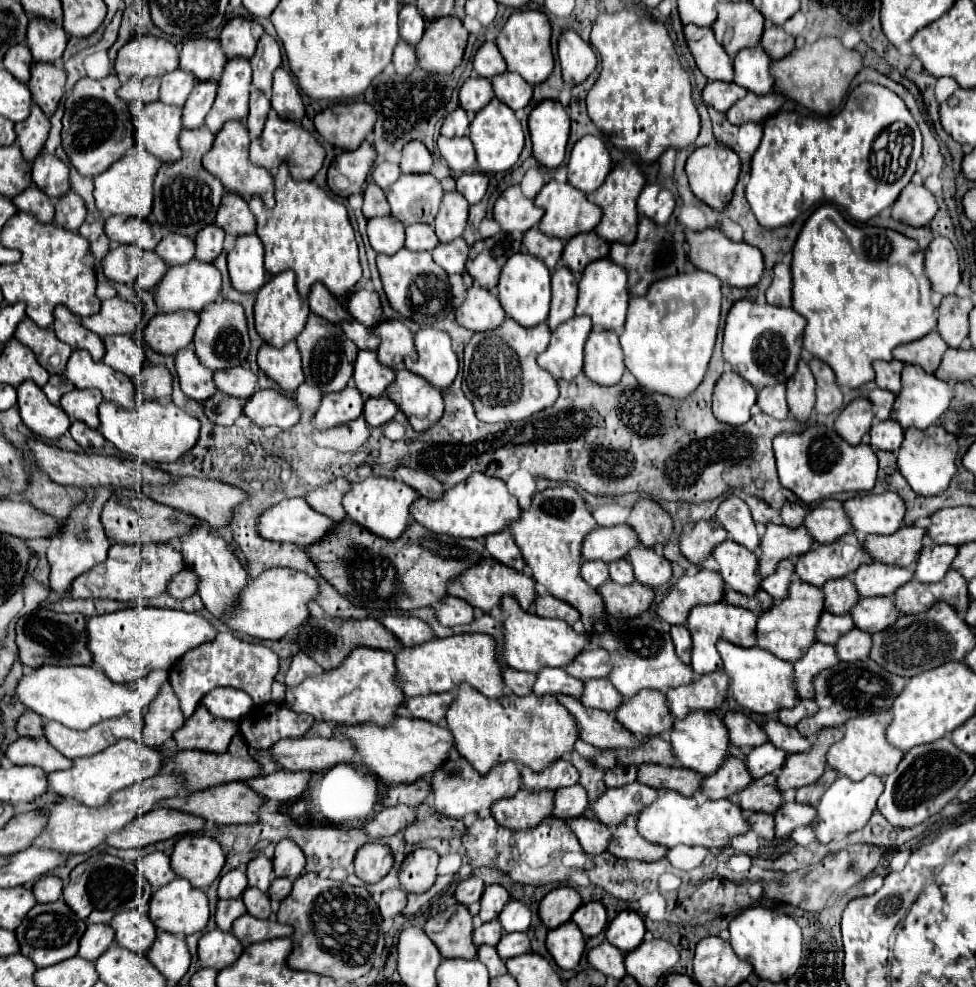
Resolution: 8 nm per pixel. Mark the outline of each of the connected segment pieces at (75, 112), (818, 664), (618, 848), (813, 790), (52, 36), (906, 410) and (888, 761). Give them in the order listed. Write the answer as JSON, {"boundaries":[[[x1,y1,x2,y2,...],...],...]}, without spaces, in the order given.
{"boundaries":[[[106,76,102,80,82,78,66,98,62,118,62,148,82,176,98,176,134,146,132,114,128,104,116,96,118,88,118,76]],[[816,642,806,656,802,656,802,660,794,662,794,670,796,670,796,690,800,694,800,698,810,698,814,700,814,678,826,670,836,666,838,654,834,646]],[[630,816,630,818,626,818,626,822,622,826,616,826,614,828,614,840,610,842,608,852,618,856,618,858,626,858,626,860,630,860,630,858,646,860,646,862,662,860,666,856,668,848,644,840,638,834,636,824,638,824,638,818]],[[828,768,818,782,814,782,812,786,802,786,802,788,796,790,796,802,816,806,818,800,822,798,822,794,826,792,826,788,828,788,836,778,838,778,838,774,836,774,832,768]],[[32,18,26,46,30,48,34,62,56,62,62,58,62,52,66,48,68,36,62,26,54,24,52,20]],[[904,364,902,370,902,390,898,392,894,400,894,408,890,412,890,418,896,420,902,428,928,428,930,424,938,422,938,418,946,412,950,406,950,400,954,396,954,388,948,382,942,382,934,374,924,372,918,364]],[[878,712,878,714,868,714,848,720,844,726,844,738,836,742,828,752,828,764,840,776,848,776,850,780,862,780,868,774,876,774,876,776,892,774,898,768,904,752,896,750,886,740,886,726,890,722,892,722,892,712]]]}

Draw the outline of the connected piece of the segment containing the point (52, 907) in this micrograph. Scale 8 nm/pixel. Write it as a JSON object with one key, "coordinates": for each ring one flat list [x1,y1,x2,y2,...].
{"coordinates":[[58,900,54,904,36,904,24,922,16,928,16,938,20,944,20,952,28,956,38,968,46,968,52,964,58,964,62,960,68,960,76,956,78,942,86,930,86,924,66,908,64,900]]}

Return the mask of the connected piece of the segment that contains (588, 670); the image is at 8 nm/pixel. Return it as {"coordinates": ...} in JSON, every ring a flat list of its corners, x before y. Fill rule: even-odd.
{"coordinates":[[590,648,584,650,576,660,572,660,566,666,566,672,580,680,592,680,592,678,608,678,612,670,612,658,610,652,604,648]]}

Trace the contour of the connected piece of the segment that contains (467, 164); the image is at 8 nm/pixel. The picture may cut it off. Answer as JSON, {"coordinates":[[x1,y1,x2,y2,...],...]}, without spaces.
{"coordinates":[[440,136,438,150,440,150,442,158,448,162,448,166,458,174,470,172,476,168,476,152,472,148,470,138,466,138,466,136,462,136,462,138]]}

